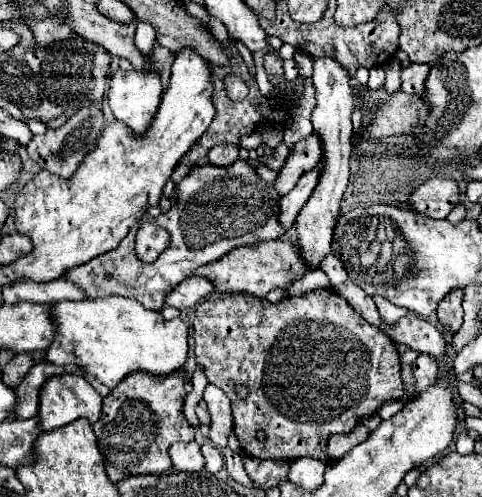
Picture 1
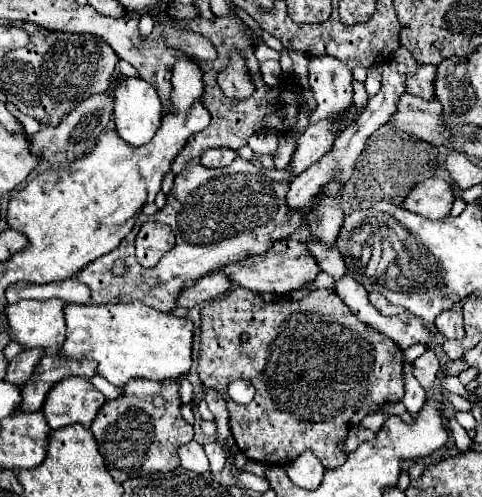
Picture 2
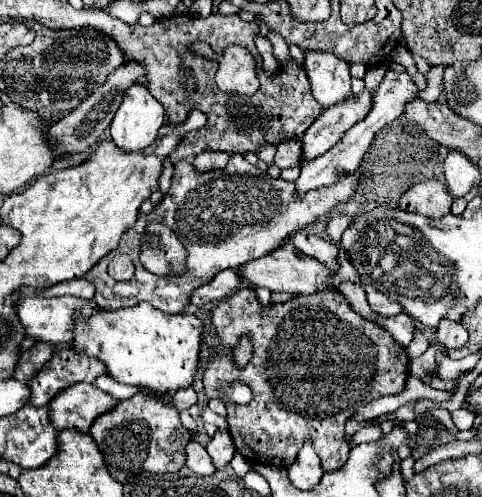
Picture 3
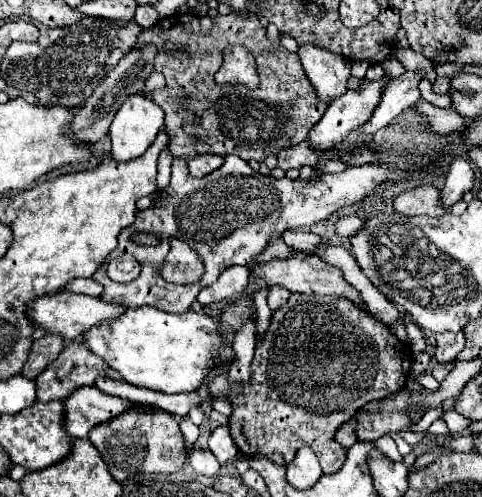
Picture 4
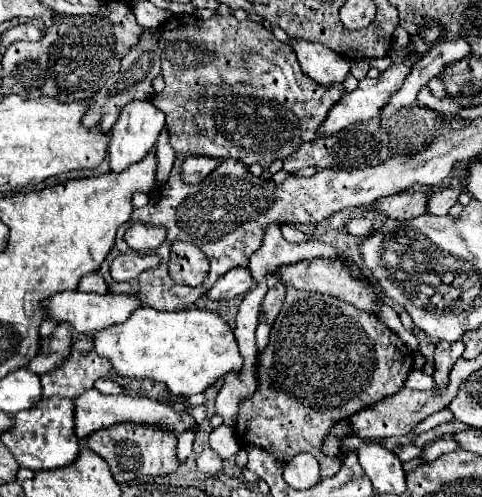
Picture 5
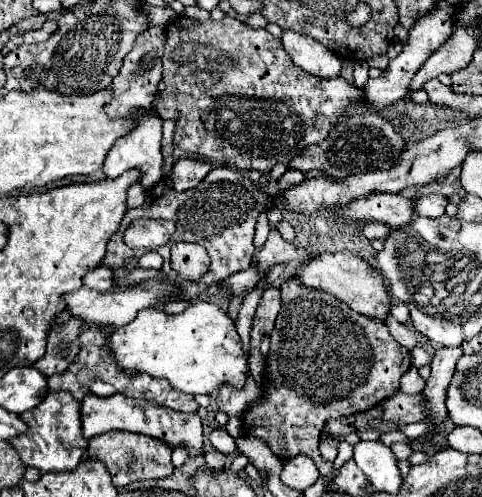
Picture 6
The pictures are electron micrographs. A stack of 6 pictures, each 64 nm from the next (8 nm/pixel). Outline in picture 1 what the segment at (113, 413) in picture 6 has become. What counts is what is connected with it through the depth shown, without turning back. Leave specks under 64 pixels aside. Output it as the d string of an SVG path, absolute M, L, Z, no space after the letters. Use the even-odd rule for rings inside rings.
M78 374L52 376L44 382L44 386L40 390L38 426L42 432L48 432L48 430L56 430L64 424L70 424L82 416L86 416L94 424L100 418L100 408L102 408L102 396L92 388L92 384L88 384L88 380L84 380L84 376L78 376Z

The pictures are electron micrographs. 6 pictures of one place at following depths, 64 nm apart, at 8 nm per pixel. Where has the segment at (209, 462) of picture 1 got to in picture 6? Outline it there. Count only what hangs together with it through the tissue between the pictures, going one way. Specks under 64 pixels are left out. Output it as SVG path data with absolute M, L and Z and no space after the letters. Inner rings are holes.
M214 428L210 432L210 442L212 446L222 452L224 456L230 456L230 454L236 454L236 440L228 434L226 428Z

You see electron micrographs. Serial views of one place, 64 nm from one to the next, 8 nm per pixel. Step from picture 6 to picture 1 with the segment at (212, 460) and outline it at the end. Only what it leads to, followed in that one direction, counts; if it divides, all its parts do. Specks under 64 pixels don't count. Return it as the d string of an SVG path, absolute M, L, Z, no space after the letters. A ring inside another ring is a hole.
M176 442L170 448L172 466L178 472L200 472L204 468L204 456L196 442Z

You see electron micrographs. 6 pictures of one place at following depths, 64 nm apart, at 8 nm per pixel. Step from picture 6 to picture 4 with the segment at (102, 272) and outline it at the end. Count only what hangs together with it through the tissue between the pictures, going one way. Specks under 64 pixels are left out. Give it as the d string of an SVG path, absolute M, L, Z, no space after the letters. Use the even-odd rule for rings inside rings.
M76 278L70 284L66 284L62 290L74 292L74 294L86 294L86 296L100 296L100 292L102 292L100 284L94 284L92 278Z

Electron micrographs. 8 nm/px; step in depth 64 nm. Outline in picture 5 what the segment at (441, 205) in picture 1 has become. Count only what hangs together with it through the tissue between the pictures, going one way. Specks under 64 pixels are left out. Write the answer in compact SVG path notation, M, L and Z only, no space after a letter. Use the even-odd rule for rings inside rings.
M400 192L400 194L376 200L376 210L380 210L390 218L408 220L428 212L426 210L428 198L430 198L428 192Z

